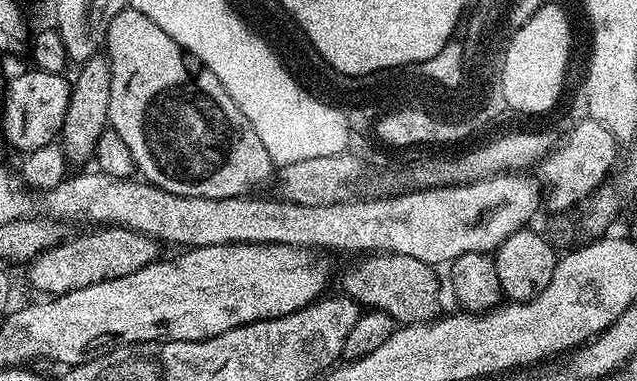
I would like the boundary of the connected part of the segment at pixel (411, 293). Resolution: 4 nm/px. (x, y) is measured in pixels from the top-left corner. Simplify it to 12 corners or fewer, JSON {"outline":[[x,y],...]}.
{"outline":[[382,252],[355,261],[342,291],[400,325],[439,314],[434,267]]}

